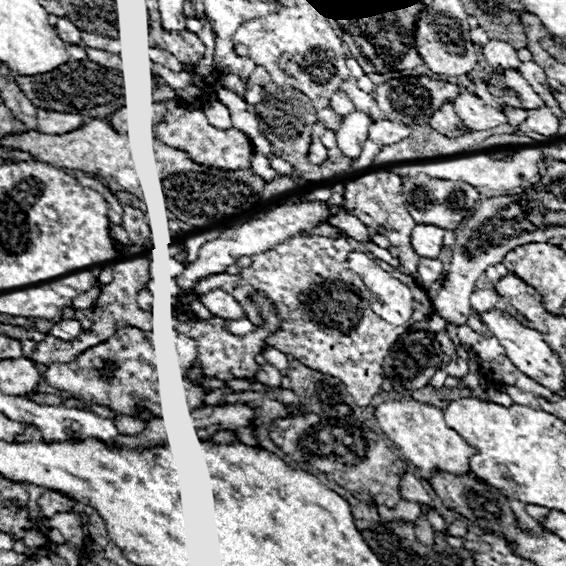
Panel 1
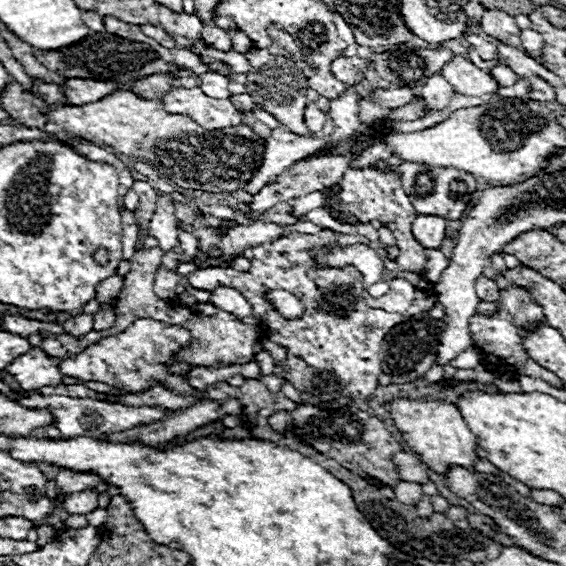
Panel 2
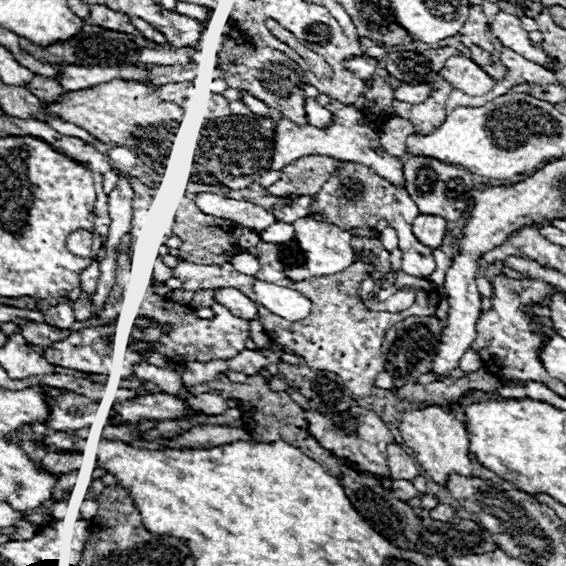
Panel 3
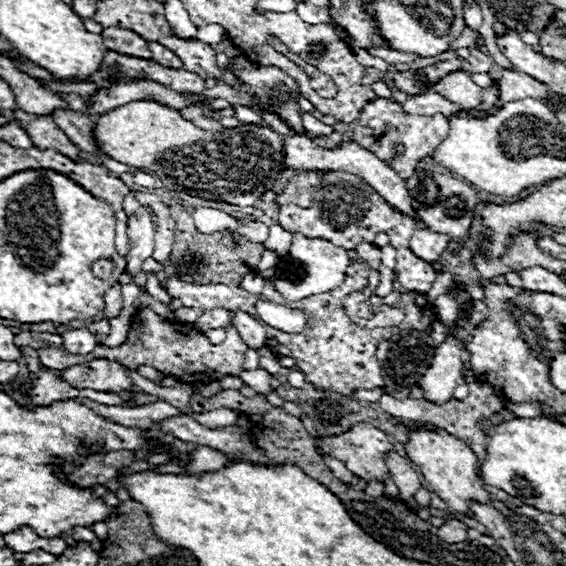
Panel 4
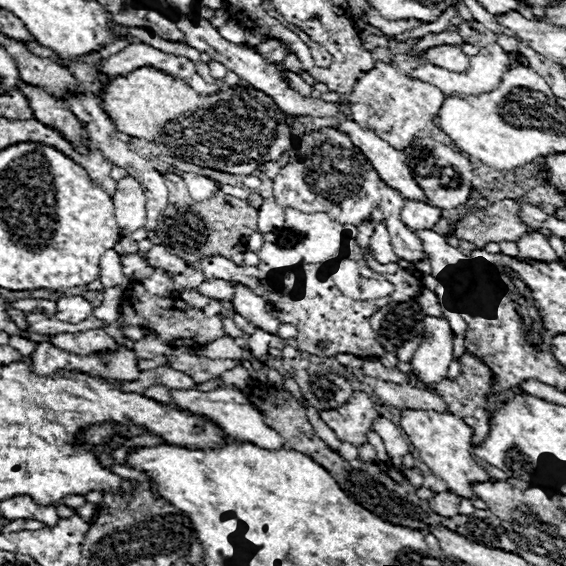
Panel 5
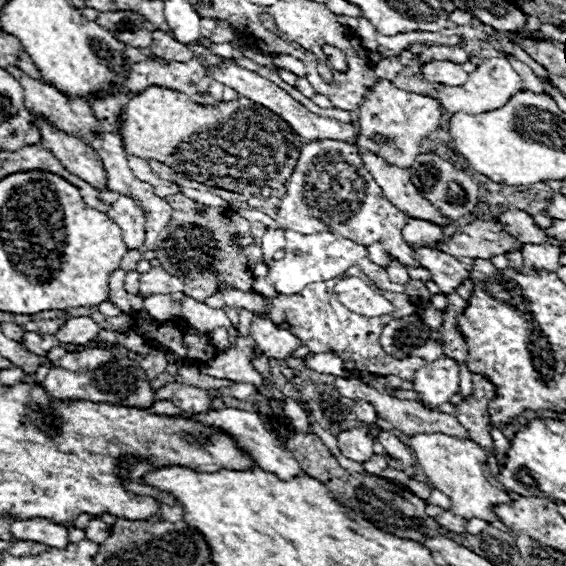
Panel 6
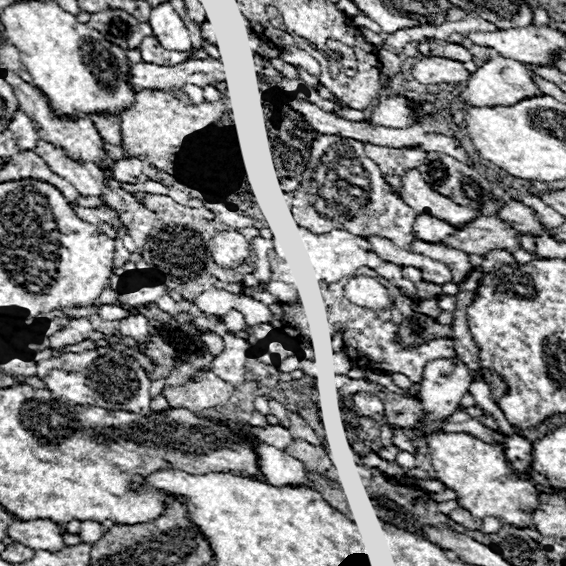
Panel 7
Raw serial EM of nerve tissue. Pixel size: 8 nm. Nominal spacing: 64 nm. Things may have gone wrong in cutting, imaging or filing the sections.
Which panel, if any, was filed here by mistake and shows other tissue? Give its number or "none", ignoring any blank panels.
none

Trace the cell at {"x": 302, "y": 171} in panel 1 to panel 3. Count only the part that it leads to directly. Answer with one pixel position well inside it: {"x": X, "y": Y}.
{"x": 271, "y": 76}

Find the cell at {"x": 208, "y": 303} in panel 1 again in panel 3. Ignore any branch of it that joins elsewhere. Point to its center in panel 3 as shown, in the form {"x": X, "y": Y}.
{"x": 244, "y": 309}

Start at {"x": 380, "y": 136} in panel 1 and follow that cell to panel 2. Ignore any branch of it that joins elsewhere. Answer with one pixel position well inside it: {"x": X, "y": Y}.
{"x": 388, "y": 98}

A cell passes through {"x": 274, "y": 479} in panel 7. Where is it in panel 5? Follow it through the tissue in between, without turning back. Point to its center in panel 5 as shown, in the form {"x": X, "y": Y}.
{"x": 230, "y": 408}

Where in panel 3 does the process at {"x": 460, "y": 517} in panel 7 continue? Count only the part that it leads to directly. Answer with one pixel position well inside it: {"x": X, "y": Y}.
{"x": 442, "y": 512}

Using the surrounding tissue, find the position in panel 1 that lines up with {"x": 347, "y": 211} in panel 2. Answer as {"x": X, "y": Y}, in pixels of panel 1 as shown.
{"x": 343, "y": 217}

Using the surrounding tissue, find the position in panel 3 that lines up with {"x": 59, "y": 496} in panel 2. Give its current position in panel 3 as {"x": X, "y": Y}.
{"x": 42, "y": 485}

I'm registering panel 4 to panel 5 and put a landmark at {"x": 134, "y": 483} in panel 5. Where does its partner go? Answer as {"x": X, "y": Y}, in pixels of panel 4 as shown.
{"x": 143, "y": 516}

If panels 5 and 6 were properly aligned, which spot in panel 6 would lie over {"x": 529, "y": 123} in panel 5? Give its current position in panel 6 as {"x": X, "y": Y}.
{"x": 533, "y": 138}

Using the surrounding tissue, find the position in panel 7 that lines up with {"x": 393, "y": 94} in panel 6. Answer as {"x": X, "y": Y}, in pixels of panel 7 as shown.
{"x": 398, "y": 93}

